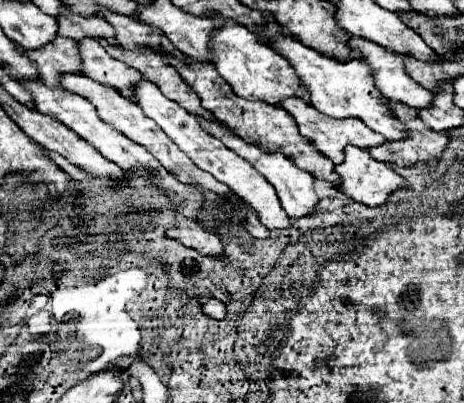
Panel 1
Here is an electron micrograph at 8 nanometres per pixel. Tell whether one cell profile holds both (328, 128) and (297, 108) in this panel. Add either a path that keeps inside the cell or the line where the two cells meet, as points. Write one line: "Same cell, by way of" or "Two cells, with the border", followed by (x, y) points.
Same cell, by way of (324, 126)

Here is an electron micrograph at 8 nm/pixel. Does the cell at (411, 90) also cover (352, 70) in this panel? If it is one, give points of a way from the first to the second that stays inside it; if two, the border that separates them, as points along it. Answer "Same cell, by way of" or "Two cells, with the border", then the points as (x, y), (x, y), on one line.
Two cells, with the border (362, 60), (373, 70), (376, 88), (379, 88), (379, 91), (386, 97), (386, 100), (390, 102)

